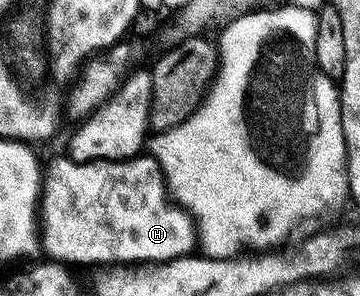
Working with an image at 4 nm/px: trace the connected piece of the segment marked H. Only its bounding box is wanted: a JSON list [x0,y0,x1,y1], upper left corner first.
[39,155,199,267]

